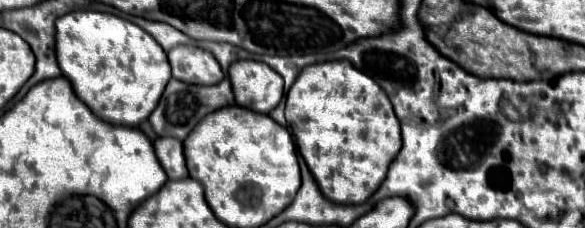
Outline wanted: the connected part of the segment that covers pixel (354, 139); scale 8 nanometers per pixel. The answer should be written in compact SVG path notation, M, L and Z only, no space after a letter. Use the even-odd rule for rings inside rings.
M333 60L303 68L285 96L285 118L287 128L295 136L299 154L309 166L319 190L337 204L363 204L381 186L391 160L401 150L401 128L387 94L349 60Z

